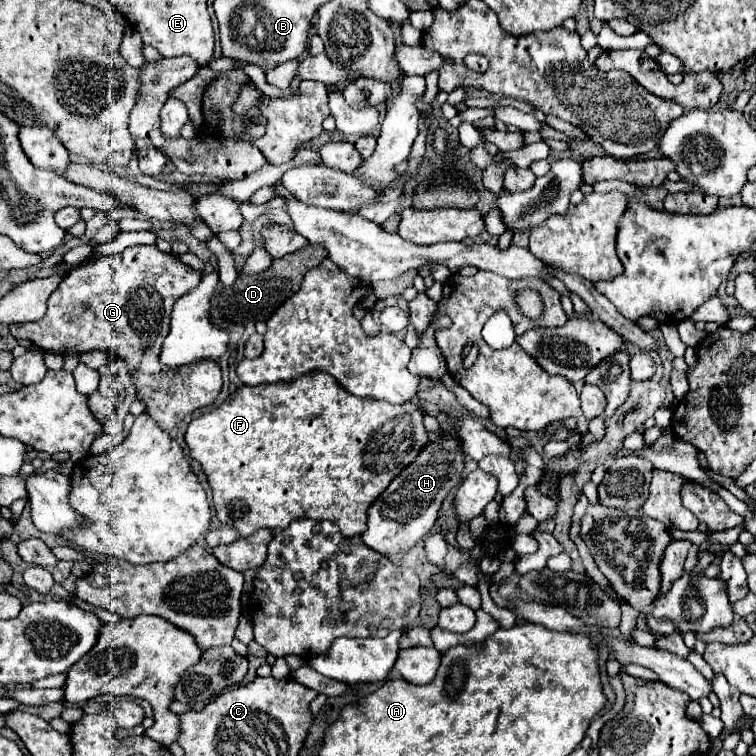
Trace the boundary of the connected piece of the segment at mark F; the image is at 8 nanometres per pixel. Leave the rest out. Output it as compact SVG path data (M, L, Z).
M308 372L308 376L298 376L298 380L290 380L286 384L242 386L240 390L232 392L216 410L212 410L212 412L208 412L200 418L194 418L188 424L188 430L186 430L186 444L190 448L190 458L200 462L200 466L202 466L206 478L208 478L208 484L210 484L212 494L214 494L212 502L214 502L218 520L222 524L236 528L242 538L252 536L260 528L284 530L296 518L330 520L340 528L342 536L346 536L346 538L362 534L366 530L366 510L370 508L370 504L388 488L388 484L394 480L394 476L398 476L398 472L402 472L402 468L406 468L412 460L418 458L418 452L422 452L422 448L426 448L428 442L430 442L430 434L424 426L424 414L422 414L420 406L416 406L412 402L390 404L390 402L384 402L384 400L350 396L332 376L328 376L328 372Z

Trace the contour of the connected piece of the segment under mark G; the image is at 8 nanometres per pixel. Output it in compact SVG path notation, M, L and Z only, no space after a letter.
M134 246L126 248L120 254L110 256L92 256L86 262L74 266L68 274L64 274L58 288L48 298L48 312L38 322L12 324L10 332L14 338L28 338L38 348L46 352L72 354L72 352L88 352L88 350L110 350L120 360L126 362L132 384L136 388L136 400L144 402L146 414L160 424L162 430L172 430L178 422L182 422L192 412L210 406L222 388L222 372L216 360L198 360L198 364L186 364L182 368L166 368L158 360L158 352L162 350L162 342L170 328L170 310L172 304L198 286L202 275L199 271L186 266L178 256L160 252L156 246Z

